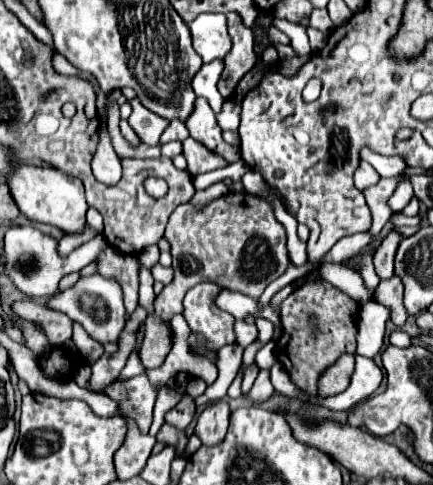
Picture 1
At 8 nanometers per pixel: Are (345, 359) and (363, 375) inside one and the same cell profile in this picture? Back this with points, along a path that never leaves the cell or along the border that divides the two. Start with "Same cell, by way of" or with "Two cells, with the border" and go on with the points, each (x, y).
Two cells, with the border (320, 398), (341, 394), (342, 392), (344, 392), (344, 390), (346, 390), (346, 388), (348, 388), (352, 379), (352, 374), (355, 370), (355, 355)

